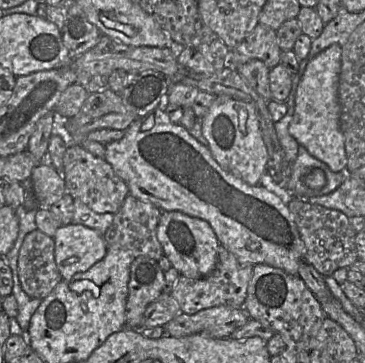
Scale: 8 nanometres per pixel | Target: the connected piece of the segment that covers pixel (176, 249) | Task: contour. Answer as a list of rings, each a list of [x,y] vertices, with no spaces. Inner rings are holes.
[[[164,211],[159,219],[157,238],[164,255],[181,275],[197,279],[209,275],[215,269],[220,243],[214,230],[205,220],[179,211]]]

